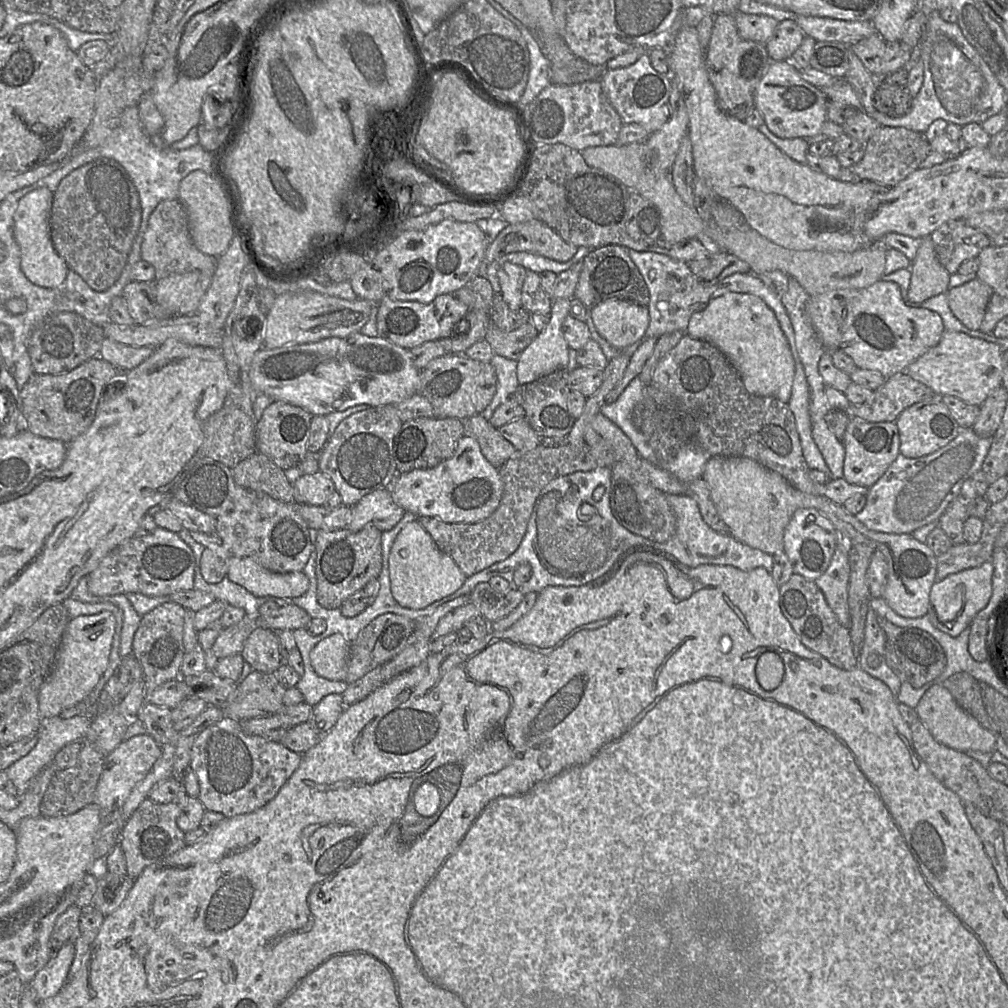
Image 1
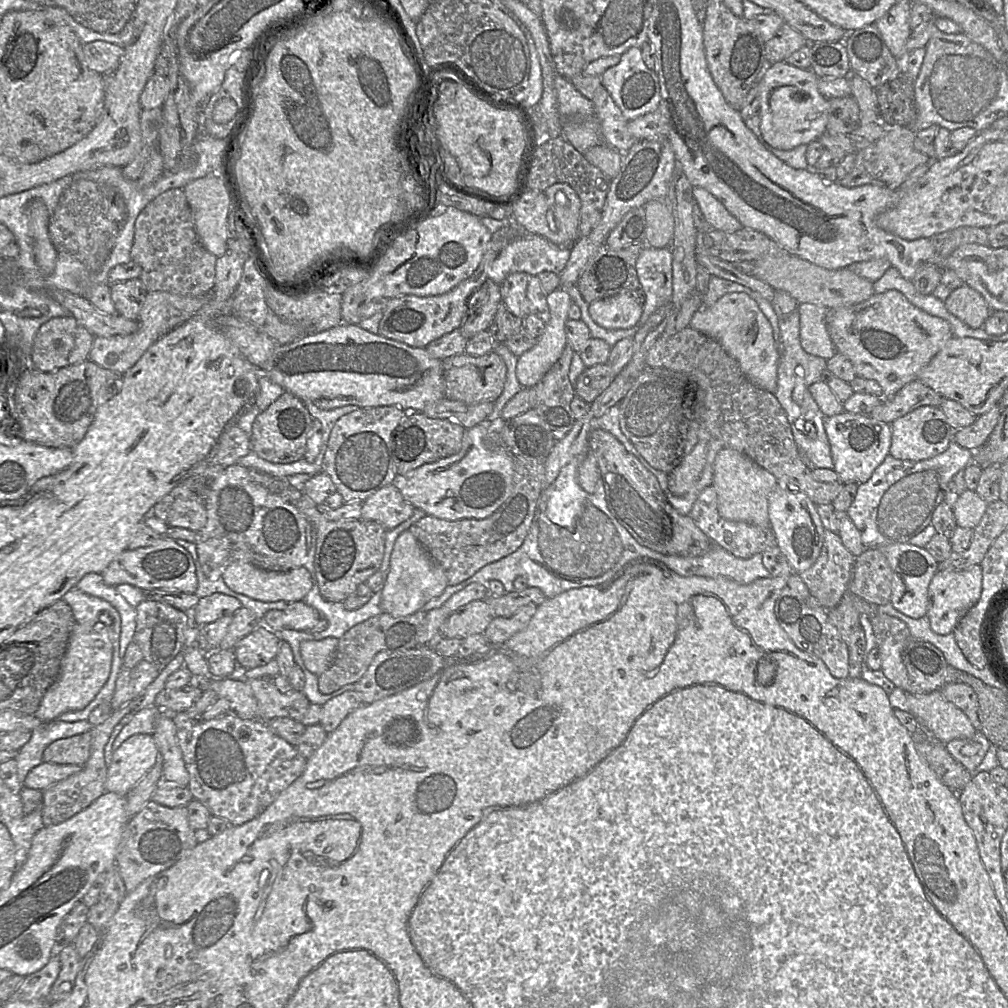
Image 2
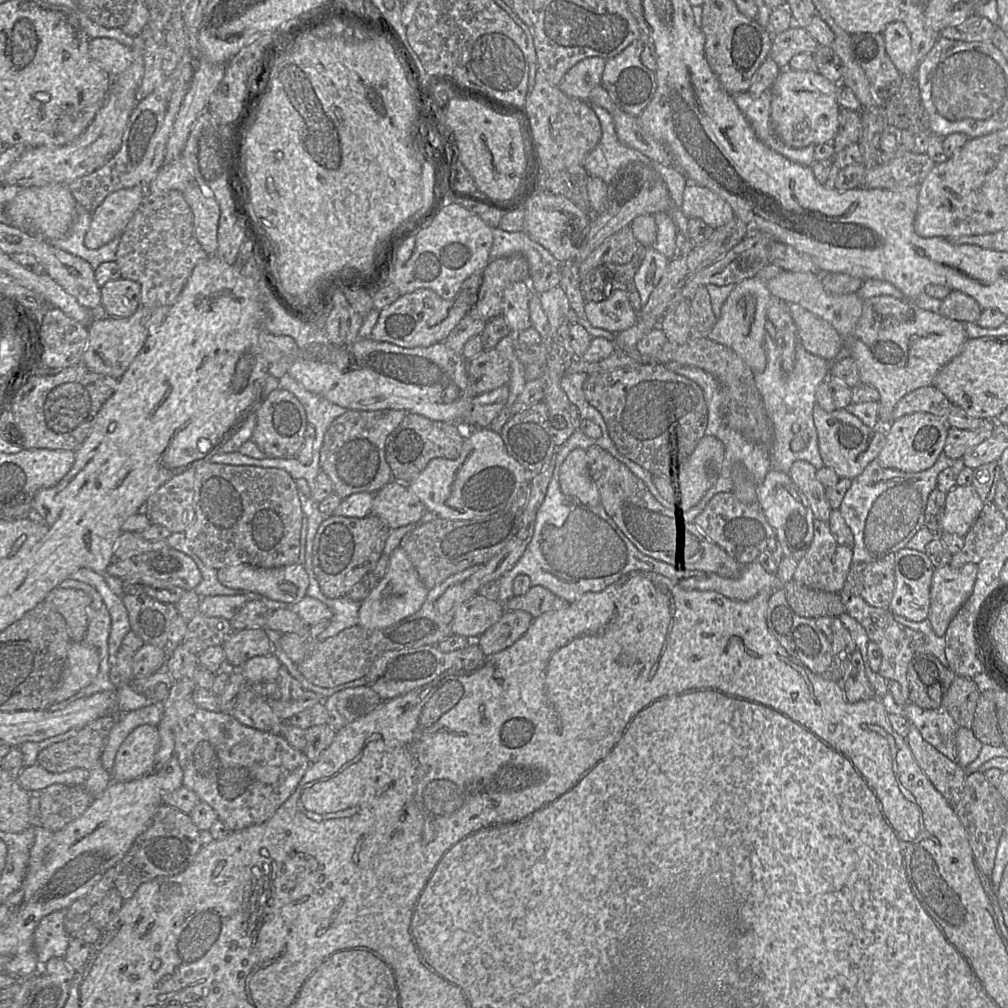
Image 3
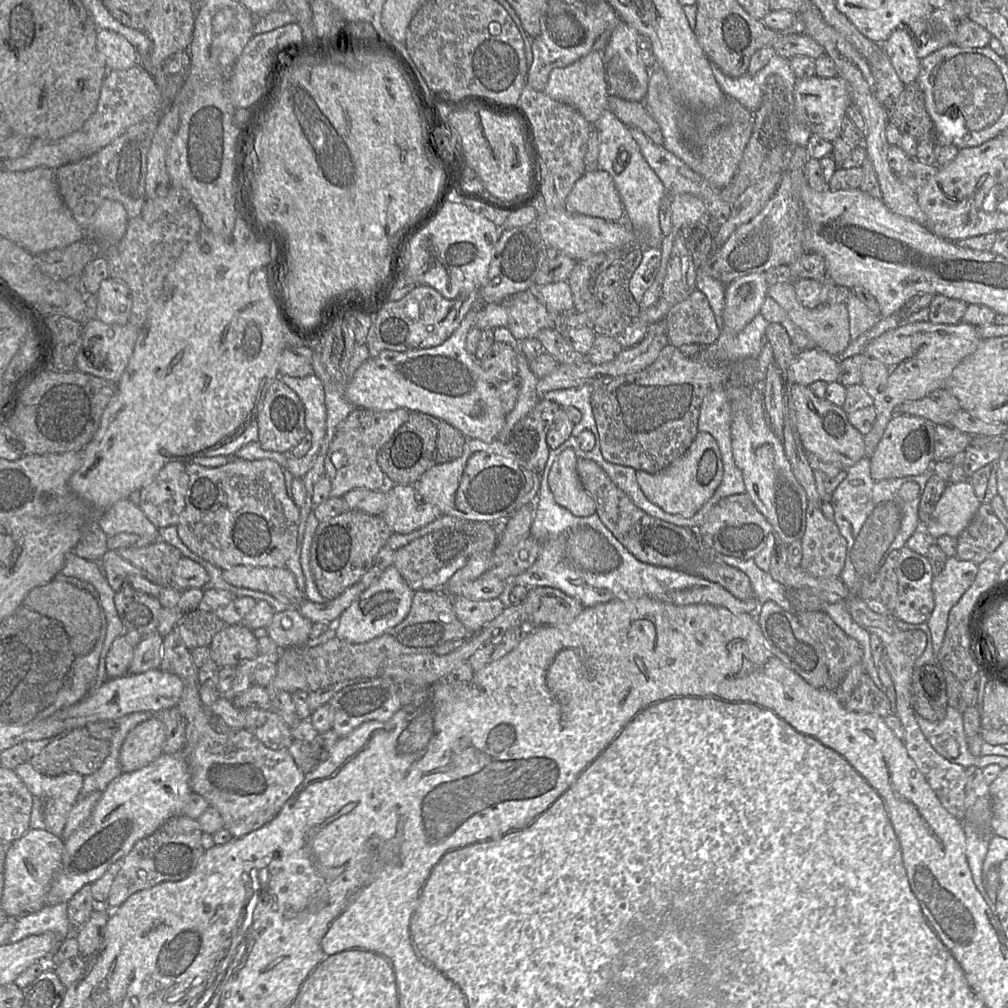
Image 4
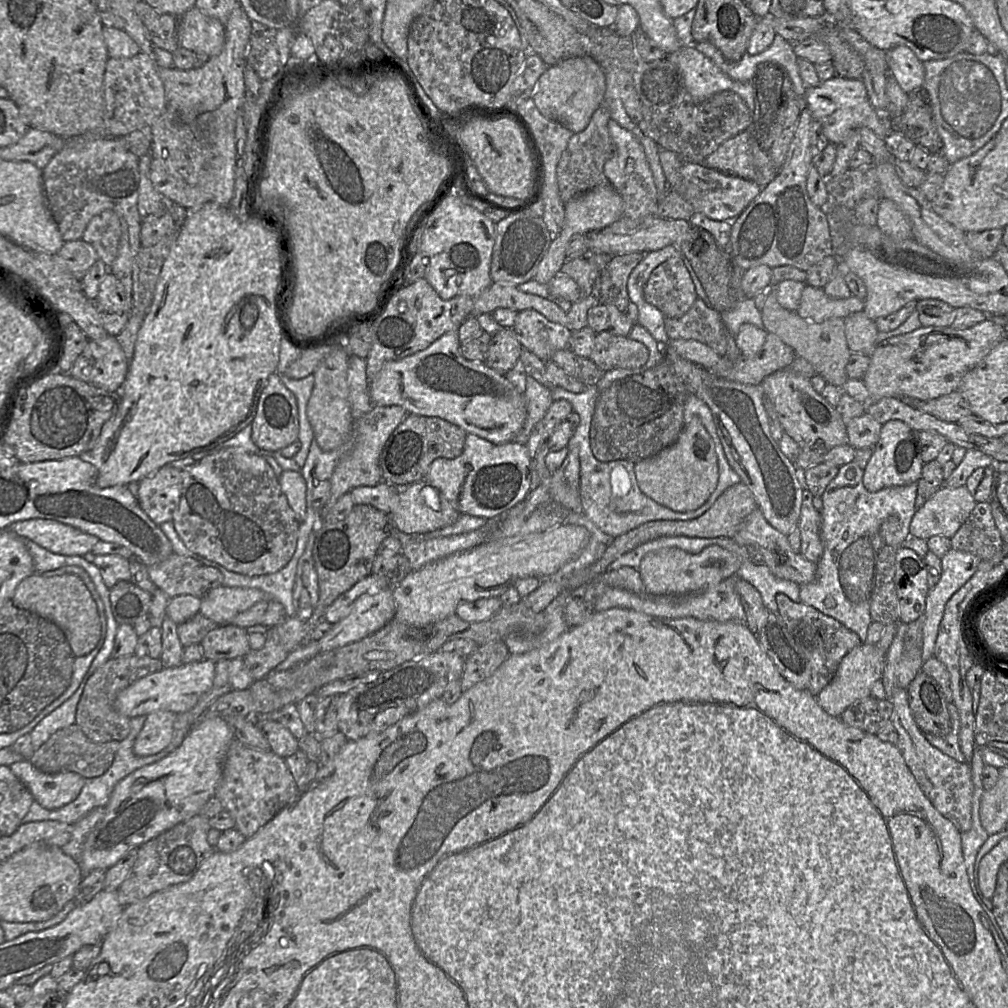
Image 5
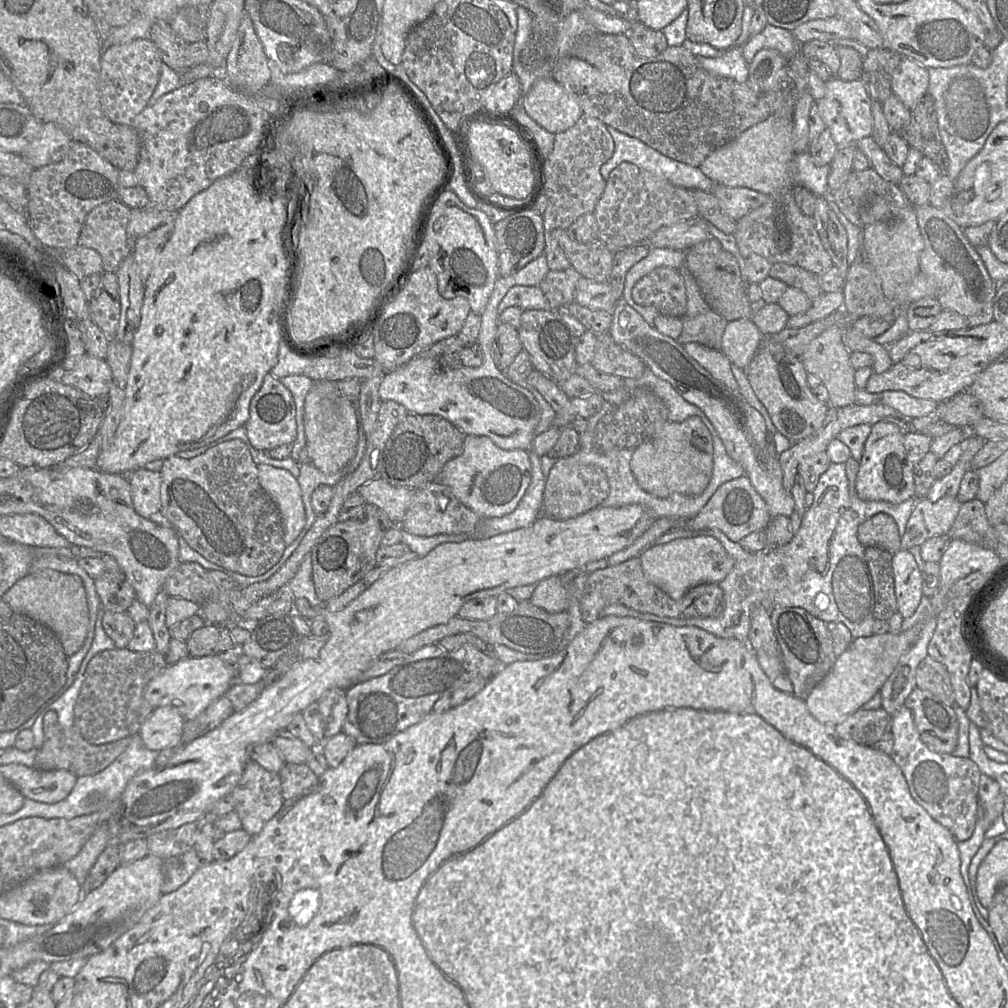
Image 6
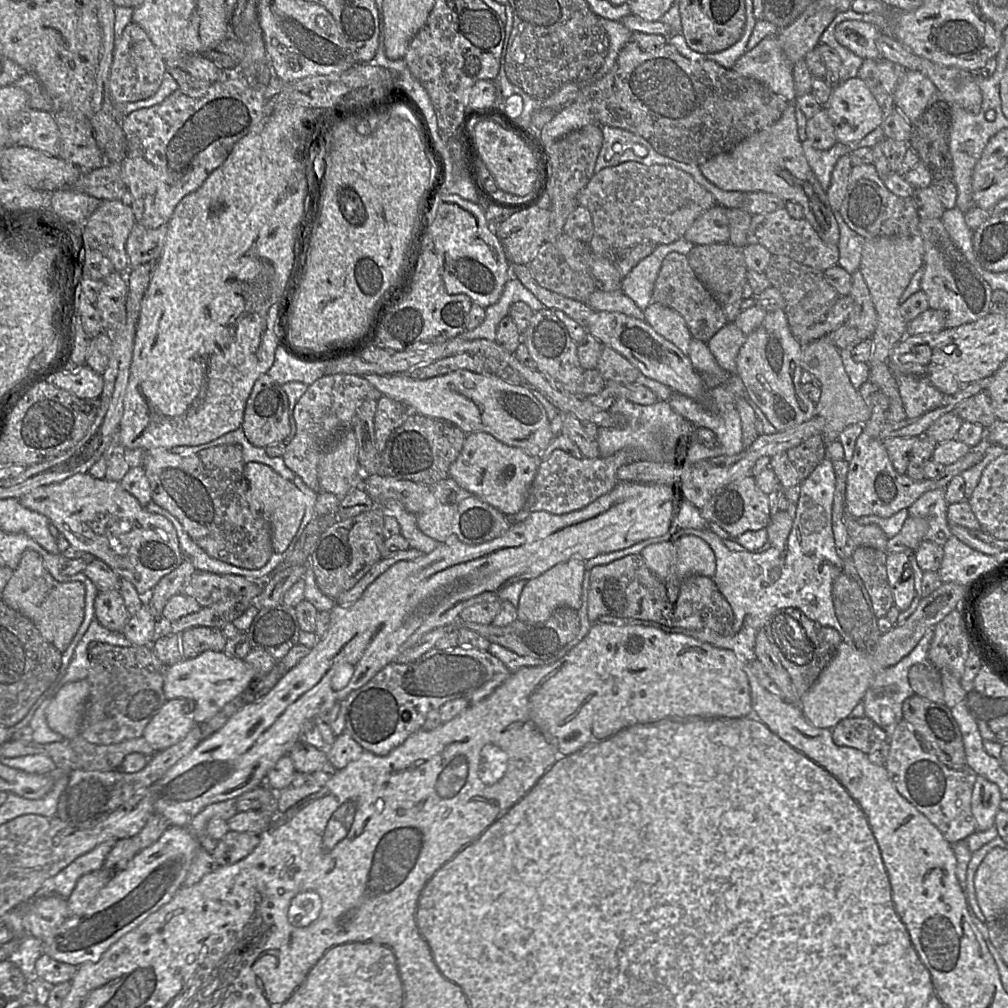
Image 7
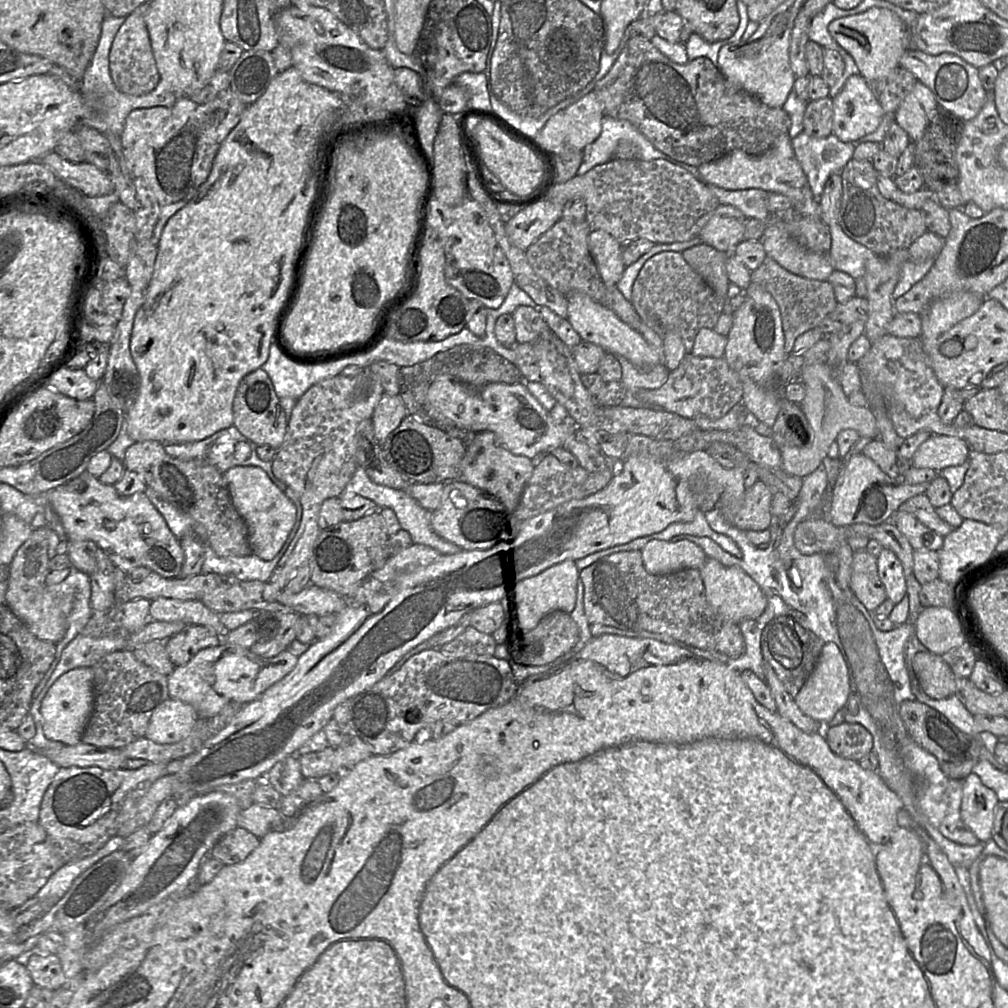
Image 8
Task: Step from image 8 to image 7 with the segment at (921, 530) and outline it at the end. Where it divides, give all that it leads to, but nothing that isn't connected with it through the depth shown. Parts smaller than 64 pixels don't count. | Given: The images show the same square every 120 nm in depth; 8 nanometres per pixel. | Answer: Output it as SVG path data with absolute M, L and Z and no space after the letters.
M938 488L923 493L907 508L910 517L922 517L928 521L925 540L943 546L952 535L947 519L947 506L945 488Z

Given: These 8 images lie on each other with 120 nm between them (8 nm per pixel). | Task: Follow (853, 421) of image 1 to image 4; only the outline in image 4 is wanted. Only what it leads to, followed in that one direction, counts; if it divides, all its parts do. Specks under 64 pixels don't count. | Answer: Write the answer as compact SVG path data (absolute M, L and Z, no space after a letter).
M794 383L790 386L790 393L795 406L798 433L807 453L822 462L837 465L841 470L847 470L865 458L864 436L852 426L843 408L826 398L818 398L809 386Z

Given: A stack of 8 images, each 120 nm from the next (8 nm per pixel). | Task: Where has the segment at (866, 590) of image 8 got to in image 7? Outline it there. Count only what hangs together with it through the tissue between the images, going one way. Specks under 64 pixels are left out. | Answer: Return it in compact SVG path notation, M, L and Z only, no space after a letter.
M858 546L852 559L858 575L870 596L877 618L886 616L894 605L894 598L888 583L886 551L868 546Z

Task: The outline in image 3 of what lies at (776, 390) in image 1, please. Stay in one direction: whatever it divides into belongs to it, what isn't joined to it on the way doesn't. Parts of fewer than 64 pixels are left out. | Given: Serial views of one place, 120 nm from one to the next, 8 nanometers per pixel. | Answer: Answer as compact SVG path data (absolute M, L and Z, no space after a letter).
M757 277L742 280L735 285L733 291L724 301L720 316L708 338L720 343L738 354L744 363L756 374L767 366L765 351L765 322L770 292L766 283Z

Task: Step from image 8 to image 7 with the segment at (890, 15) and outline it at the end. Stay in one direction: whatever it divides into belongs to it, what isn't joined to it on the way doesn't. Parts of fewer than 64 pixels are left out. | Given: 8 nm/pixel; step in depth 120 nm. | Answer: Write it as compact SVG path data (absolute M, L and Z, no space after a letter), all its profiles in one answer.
M844 20L834 30L837 41L863 59L880 58L877 48L879 30L861 20Z

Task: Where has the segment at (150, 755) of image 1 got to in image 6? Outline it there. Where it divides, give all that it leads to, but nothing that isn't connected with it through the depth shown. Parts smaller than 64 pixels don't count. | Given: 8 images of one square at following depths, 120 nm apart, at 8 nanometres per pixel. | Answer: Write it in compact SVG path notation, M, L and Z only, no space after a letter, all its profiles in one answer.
M158 707L143 722L139 735L147 749L162 751L180 741L185 721L176 707Z

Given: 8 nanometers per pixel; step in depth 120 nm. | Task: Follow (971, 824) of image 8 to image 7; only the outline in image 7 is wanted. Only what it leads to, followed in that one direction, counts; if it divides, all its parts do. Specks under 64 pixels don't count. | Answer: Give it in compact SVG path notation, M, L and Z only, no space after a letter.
M977 775L971 797L971 810L976 821L976 830L986 831L995 825L1001 800L998 785Z

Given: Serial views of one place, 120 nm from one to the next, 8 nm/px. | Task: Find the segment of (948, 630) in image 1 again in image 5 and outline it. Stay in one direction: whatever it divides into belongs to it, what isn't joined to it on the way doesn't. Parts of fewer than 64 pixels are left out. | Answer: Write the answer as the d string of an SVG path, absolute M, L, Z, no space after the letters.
M951 548L941 558L941 575L933 588L929 588L924 610L922 660L934 655L939 625L947 601L975 573L981 560L975 555Z

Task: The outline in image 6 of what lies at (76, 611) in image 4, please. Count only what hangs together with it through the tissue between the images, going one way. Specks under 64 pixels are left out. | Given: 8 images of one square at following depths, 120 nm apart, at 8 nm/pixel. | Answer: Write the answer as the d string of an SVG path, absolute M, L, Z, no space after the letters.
M49 569L30 571L2 597L13 610L49 627L58 636L68 657L83 645L89 626L89 609L85 587L77 576Z

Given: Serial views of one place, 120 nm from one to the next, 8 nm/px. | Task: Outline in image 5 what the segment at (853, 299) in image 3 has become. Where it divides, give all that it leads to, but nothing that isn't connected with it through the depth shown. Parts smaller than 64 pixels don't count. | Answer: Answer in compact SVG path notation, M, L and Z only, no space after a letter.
M770 287L767 294L765 305L760 310L766 331L777 335L784 343L794 349L796 356L811 363L827 384L842 389L848 380L846 365L852 353L846 341L845 320L831 318L821 323L811 322L800 317L796 311L783 308L777 300L774 288Z

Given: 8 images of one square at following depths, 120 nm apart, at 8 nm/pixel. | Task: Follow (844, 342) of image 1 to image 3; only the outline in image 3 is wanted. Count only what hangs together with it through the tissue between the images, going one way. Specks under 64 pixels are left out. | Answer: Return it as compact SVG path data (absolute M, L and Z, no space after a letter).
M891 295L865 299L855 330L845 345L856 362L860 382L876 388L880 394L878 424L887 427L895 406L905 395L932 385L938 372L958 355L967 339L963 322L924 310L911 300Z

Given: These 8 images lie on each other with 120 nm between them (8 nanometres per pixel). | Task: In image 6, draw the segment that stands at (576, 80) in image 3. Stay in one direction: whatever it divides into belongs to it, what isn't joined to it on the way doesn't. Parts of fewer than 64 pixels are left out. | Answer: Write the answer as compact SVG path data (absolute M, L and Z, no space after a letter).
M552 77L538 79L522 95L520 104L530 118L553 134L571 128L583 114L576 95Z

